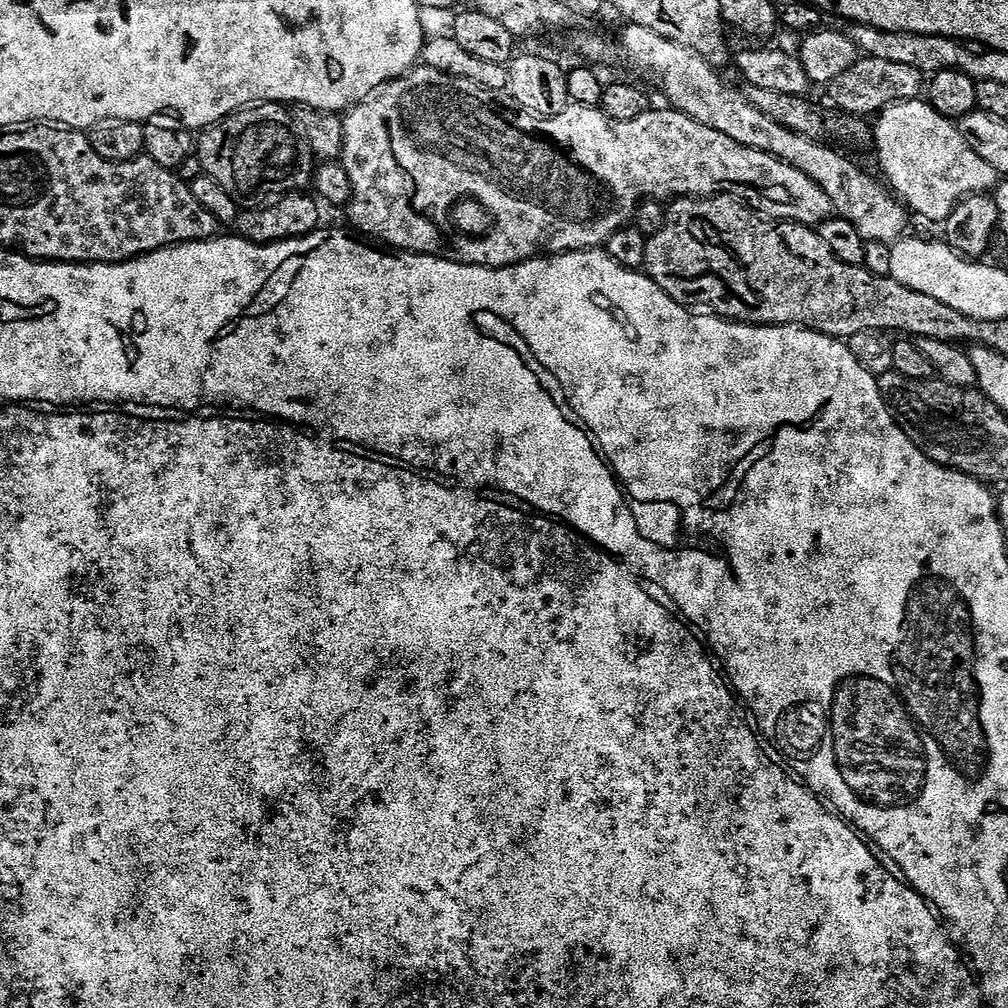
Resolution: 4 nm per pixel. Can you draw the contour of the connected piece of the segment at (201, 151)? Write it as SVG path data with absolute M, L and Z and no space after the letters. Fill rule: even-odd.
M279 104L249 106L199 133L198 155L205 173L213 176L237 202L256 202L264 195L279 198L313 187L318 164L288 112Z

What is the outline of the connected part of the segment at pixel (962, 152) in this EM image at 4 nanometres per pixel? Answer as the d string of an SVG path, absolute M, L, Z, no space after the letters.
M924 98L891 104L875 117L875 148L876 156L880 159L880 168L884 171L883 179L886 181L887 187L915 215L917 212L924 220L947 222L950 214L959 206L960 201L968 196L991 193L998 183L998 174L994 170L994 166L990 166L990 162L986 162L986 158L974 154L970 142L966 142L966 138L962 138L959 127L951 119L940 114Z

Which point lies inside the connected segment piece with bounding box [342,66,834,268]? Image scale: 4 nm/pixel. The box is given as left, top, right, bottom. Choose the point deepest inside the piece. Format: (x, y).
(438, 167)

